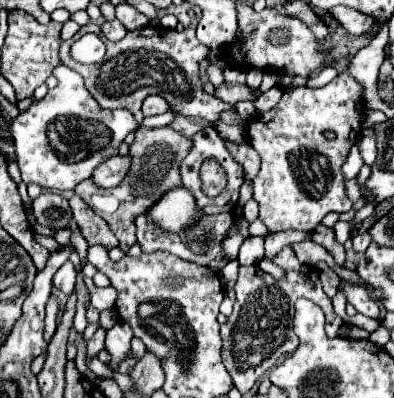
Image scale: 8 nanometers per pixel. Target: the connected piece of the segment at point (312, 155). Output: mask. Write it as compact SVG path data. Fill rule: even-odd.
M342 73L320 89L310 89L302 85L292 91L286 91L274 109L260 113L248 121L248 143L258 151L262 160L260 171L253 184L254 198L259 203L259 219L269 231L296 229L312 233L330 211L344 213L352 209L352 201L346 197L340 165L344 163L350 147L358 141L362 129L360 127L362 115L364 115L362 87L350 75ZM326 131L332 131L336 137L328 139Z

